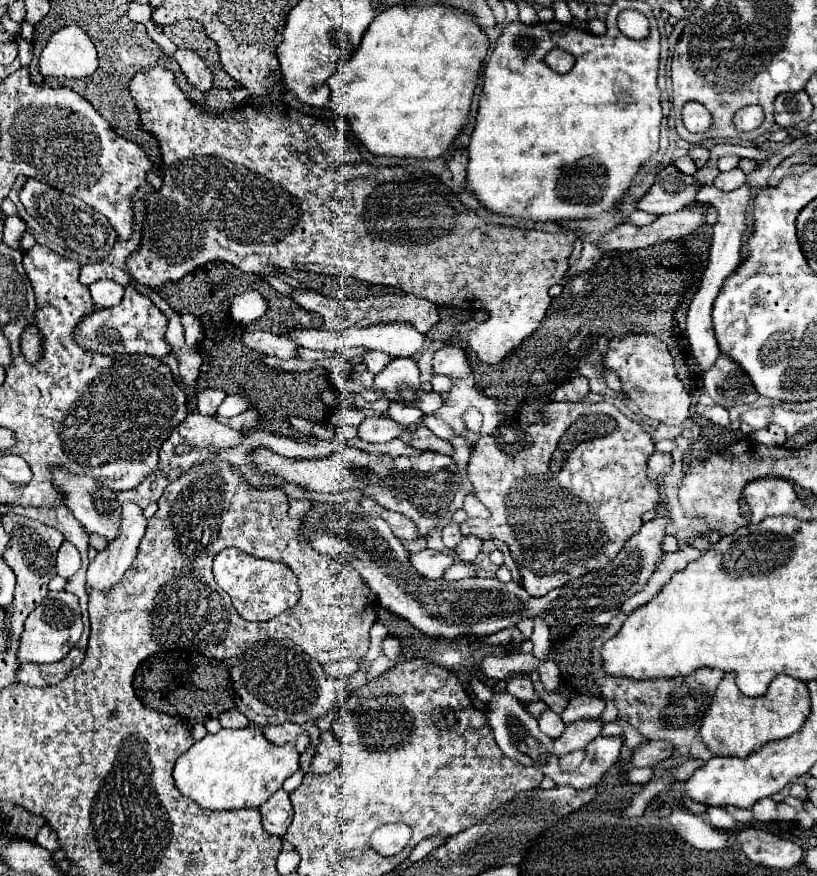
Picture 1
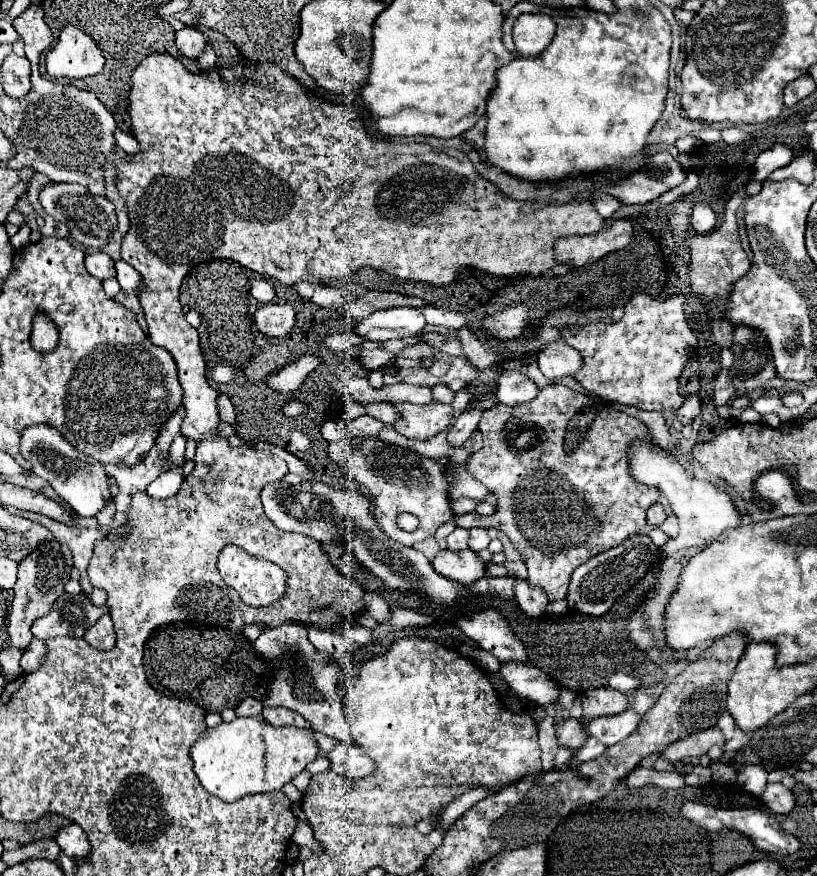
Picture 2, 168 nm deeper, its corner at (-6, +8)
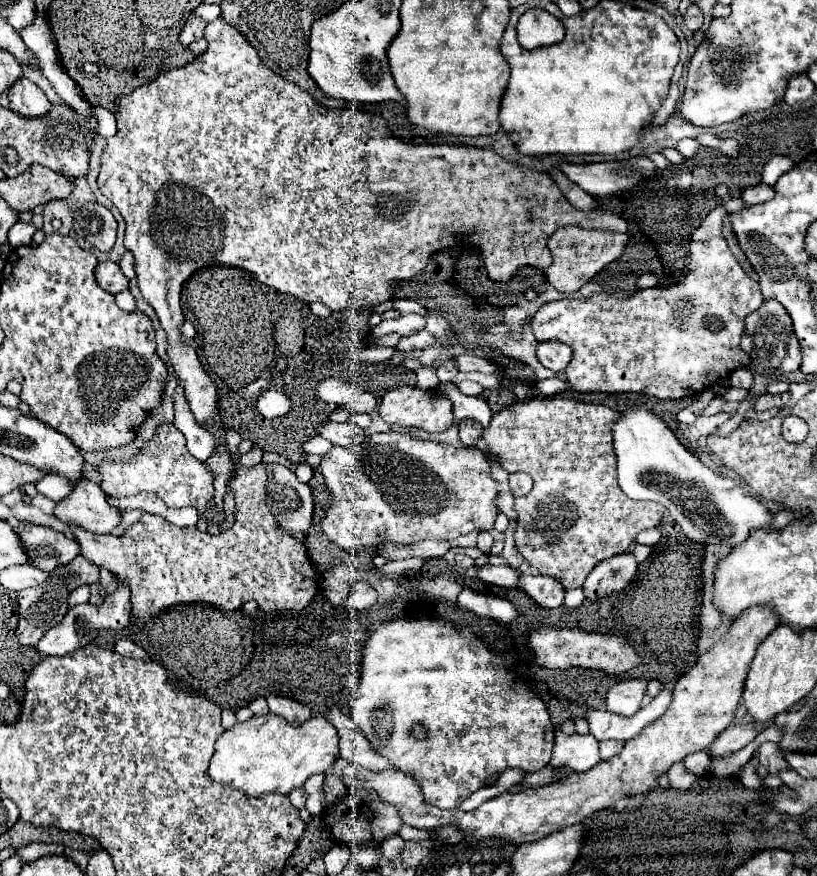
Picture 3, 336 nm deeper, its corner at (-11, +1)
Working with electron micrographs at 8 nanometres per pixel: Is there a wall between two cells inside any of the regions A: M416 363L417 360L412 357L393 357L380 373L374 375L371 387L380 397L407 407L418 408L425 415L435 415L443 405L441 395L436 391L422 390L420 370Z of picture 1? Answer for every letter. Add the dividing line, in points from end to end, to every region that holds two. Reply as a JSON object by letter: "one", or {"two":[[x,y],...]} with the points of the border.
{"A":"one"}

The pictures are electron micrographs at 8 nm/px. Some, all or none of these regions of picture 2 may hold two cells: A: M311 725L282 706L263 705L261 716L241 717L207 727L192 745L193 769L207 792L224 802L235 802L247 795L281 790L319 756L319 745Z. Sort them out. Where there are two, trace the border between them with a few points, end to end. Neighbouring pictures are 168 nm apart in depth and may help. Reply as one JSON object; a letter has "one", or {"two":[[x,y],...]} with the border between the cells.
{"A":{"two":[[262,715],[267,721],[276,726],[295,725],[297,727],[310,728]]}}

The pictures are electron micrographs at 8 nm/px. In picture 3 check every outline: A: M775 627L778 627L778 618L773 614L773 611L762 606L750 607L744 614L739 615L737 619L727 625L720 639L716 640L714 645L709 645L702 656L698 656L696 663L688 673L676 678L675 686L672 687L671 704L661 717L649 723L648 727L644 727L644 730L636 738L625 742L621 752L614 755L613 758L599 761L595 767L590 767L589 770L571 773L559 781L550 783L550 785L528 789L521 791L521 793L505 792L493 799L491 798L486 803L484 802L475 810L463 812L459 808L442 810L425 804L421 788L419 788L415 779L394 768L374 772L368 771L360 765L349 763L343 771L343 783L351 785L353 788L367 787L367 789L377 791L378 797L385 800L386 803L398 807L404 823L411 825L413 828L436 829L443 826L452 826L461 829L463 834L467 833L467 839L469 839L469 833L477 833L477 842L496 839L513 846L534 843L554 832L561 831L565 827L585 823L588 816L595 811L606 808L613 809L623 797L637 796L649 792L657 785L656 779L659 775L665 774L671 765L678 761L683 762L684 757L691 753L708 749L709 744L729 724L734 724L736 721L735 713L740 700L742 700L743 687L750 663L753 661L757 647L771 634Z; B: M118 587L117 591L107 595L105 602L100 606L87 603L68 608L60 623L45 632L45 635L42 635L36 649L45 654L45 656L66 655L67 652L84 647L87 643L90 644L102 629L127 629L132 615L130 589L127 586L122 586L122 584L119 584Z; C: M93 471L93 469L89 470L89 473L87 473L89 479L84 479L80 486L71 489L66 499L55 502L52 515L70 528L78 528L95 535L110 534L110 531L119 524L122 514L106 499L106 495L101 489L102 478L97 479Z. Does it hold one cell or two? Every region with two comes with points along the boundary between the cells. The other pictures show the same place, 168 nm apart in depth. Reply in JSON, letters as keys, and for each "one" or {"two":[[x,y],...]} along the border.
{"A":"one","B":"one","C":"one"}

